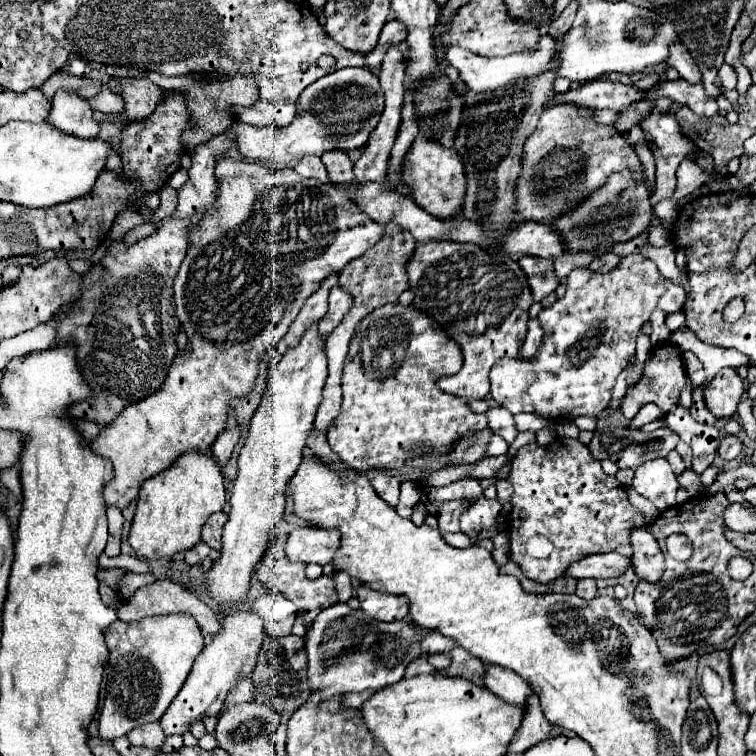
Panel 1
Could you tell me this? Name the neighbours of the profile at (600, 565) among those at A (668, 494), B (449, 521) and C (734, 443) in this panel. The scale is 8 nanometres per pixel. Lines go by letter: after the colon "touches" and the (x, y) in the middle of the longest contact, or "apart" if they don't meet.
A: apart
B: apart
C: apart

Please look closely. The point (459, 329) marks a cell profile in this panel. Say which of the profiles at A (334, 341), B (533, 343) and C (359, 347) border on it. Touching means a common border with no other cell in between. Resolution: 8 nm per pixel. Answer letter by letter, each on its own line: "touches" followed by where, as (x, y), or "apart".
A: touches (406, 262)
B: touches (524, 338)
C: touches (457, 346)

